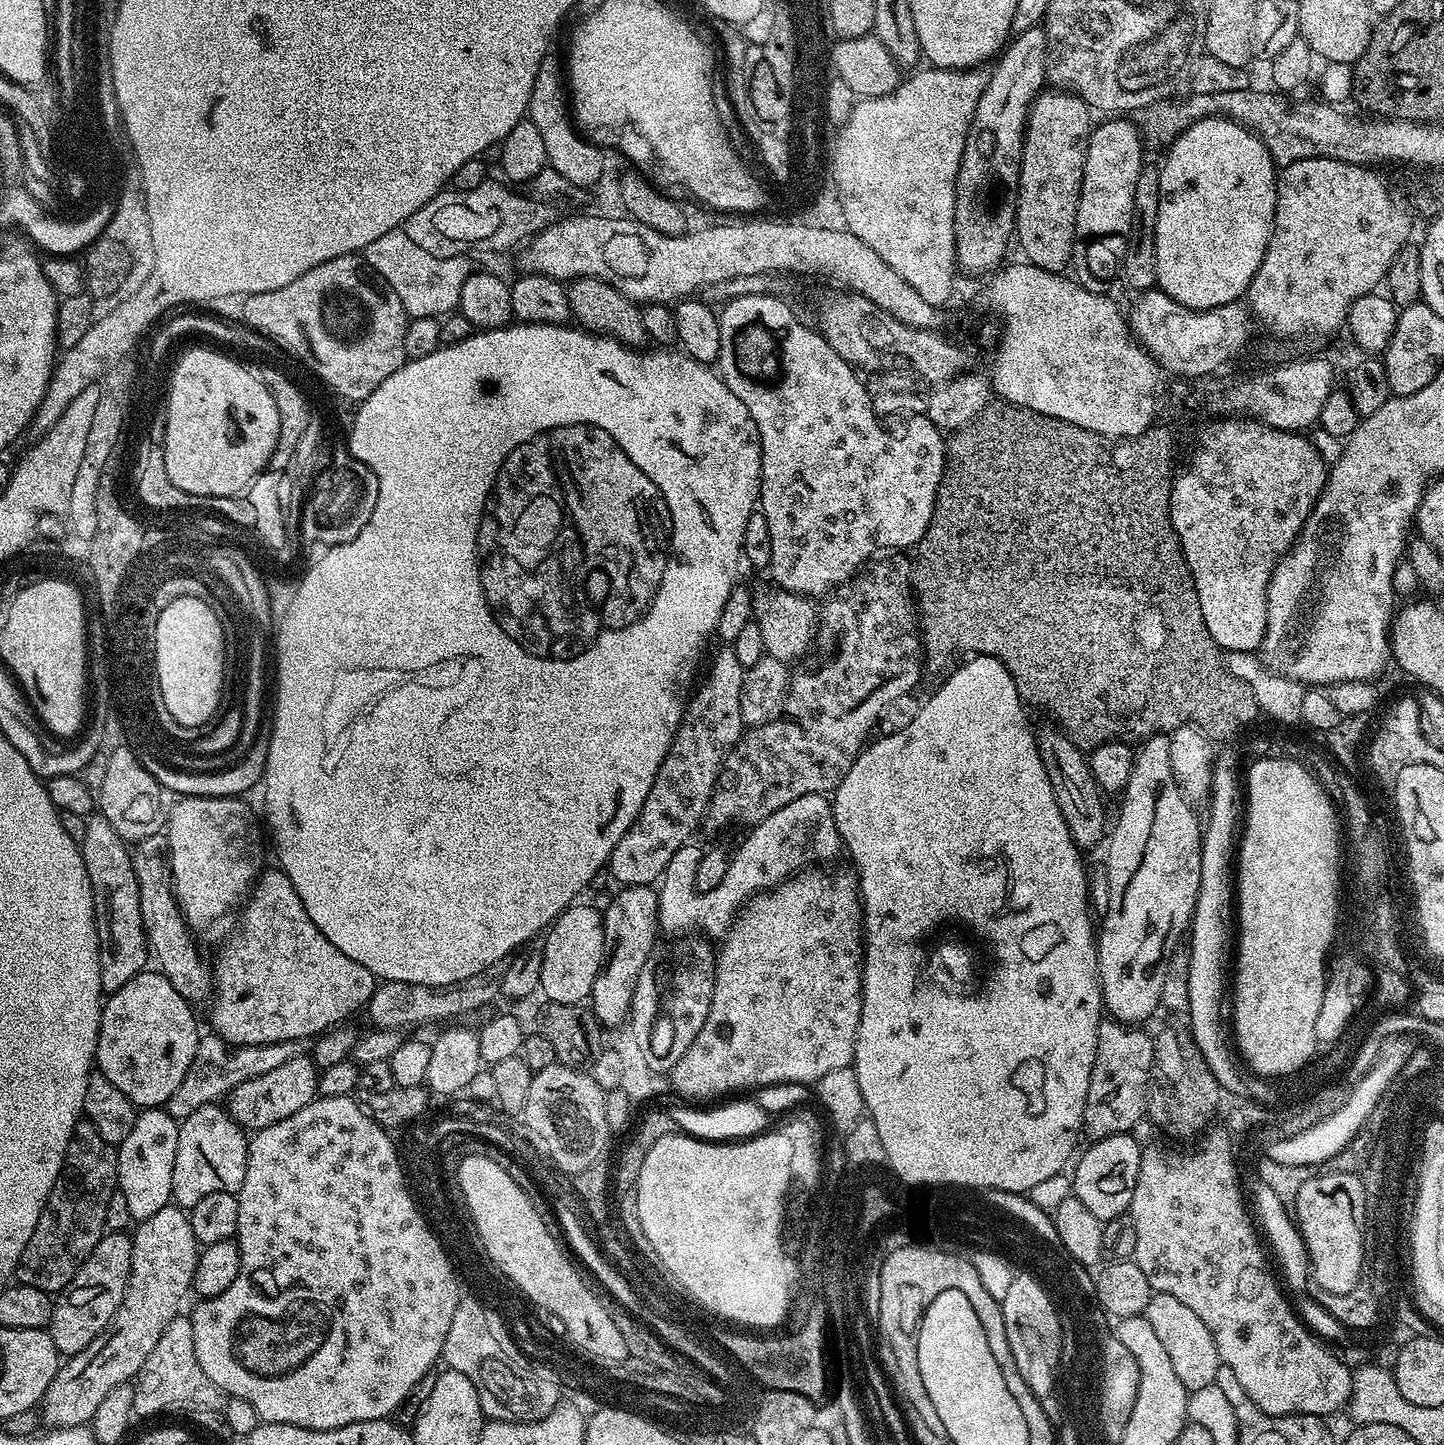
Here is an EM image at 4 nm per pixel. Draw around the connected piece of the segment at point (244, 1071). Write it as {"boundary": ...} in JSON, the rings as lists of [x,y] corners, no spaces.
{"boundary":[[[208,1034],[201,1039],[194,1062],[178,1090],[170,1094],[166,1111],[177,1122],[182,1122],[194,1110],[207,1104],[215,1104],[221,1098],[227,1097],[233,1088],[242,1082],[254,1078],[258,1074],[270,1074],[277,1066],[290,1062],[290,1058],[298,1058],[309,1051],[308,1040],[287,1040],[273,1044],[246,1046],[245,1044],[228,1044],[221,1036]]]}

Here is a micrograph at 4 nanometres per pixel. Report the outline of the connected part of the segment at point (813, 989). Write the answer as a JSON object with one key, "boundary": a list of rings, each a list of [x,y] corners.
{"boundary":[[[805,870],[784,880],[776,888],[760,892],[752,897],[740,909],[732,926],[722,938],[724,944],[720,953],[714,957],[715,976],[713,978],[713,1001],[710,1004],[710,1014],[706,1024],[698,1033],[698,1038],[691,1043],[686,1054],[670,1071],[672,1088],[680,1096],[689,1096],[689,1101],[704,1102],[711,1096],[724,1096],[727,1092],[740,1092],[743,1088],[759,1090],[769,1084],[798,1083],[807,1086],[815,1085],[822,1078],[822,1074],[830,1074],[830,1070],[842,1070],[853,1063],[856,1055],[856,1035],[862,1014],[864,1001],[864,910],[860,903],[860,890],[855,875],[840,876],[831,880],[823,876],[820,870]]]}

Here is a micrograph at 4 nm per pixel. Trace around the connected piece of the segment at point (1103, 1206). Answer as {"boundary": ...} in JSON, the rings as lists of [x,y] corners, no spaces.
{"boundary":[[[1135,1135],[1111,1136],[1105,1140],[1089,1143],[1084,1153],[1079,1153],[1074,1167],[1070,1172],[1072,1181],[1072,1195],[1094,1214],[1100,1221],[1112,1220],[1115,1216],[1123,1216],[1132,1207],[1134,1186],[1138,1182],[1140,1169],[1140,1153],[1142,1144],[1135,1140]]]}

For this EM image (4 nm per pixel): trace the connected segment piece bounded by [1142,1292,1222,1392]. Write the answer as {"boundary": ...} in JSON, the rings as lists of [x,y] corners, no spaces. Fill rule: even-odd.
{"boundary":[[[1153,1292],[1146,1310],[1142,1313],[1154,1326],[1154,1334],[1158,1334],[1162,1341],[1162,1347],[1166,1354],[1170,1354],[1170,1362],[1174,1365],[1174,1374],[1178,1374],[1178,1382],[1187,1388],[1189,1392],[1202,1390],[1202,1386],[1210,1386],[1216,1383],[1216,1375],[1221,1368],[1220,1355],[1214,1346],[1214,1338],[1210,1330],[1206,1330],[1206,1322],[1190,1310],[1174,1294],[1162,1294]]]}

